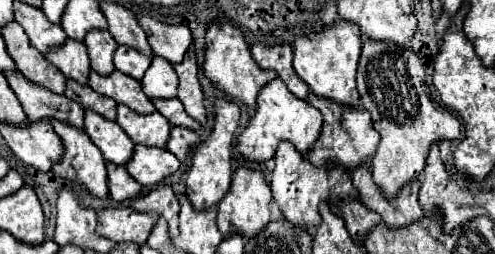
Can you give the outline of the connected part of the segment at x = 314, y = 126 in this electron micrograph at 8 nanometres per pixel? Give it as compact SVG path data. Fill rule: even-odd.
M277 77L271 83L267 83L263 91L257 95L257 111L249 119L243 133L237 137L237 149L251 161L267 161L273 157L281 141L291 141L297 147L297 151L305 155L307 149L317 141L321 125L323 125L321 113L307 101L291 95L285 83Z

